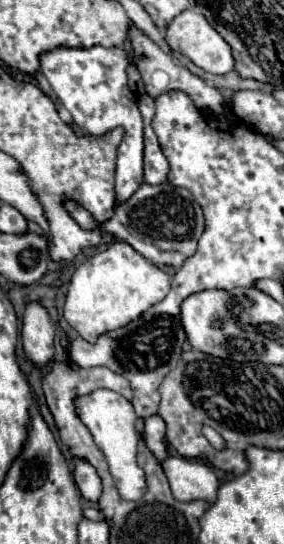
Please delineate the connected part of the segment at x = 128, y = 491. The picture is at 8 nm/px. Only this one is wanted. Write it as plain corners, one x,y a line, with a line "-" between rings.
97,388
95,392
89,392
85,396
77,396
75,408
77,408
81,422
89,428
95,444
103,452
119,494
125,500
139,500
143,496
143,492
147,492
147,480
143,476
143,468
139,468
139,464
135,460
139,434
135,430
137,416
135,416
133,404
125,396
121,396
119,392

